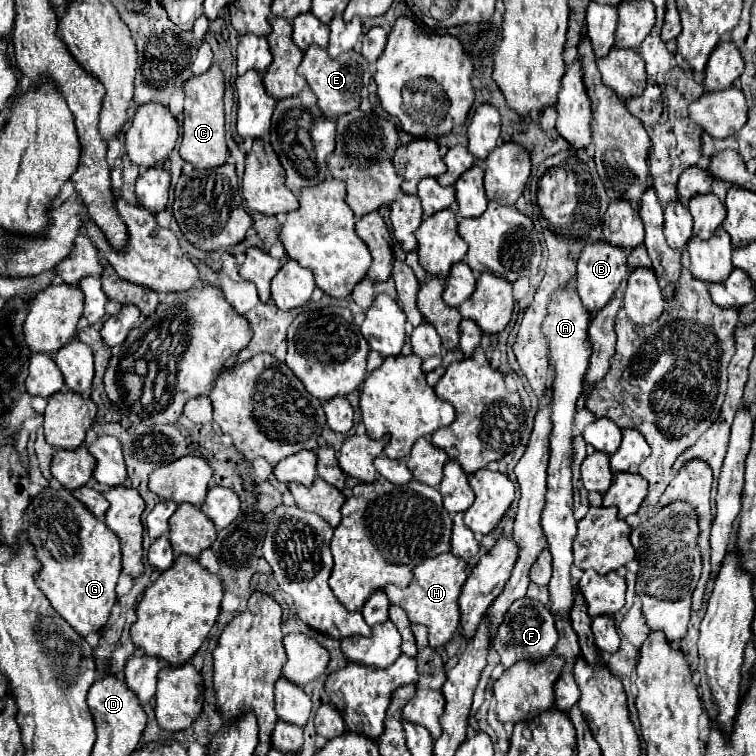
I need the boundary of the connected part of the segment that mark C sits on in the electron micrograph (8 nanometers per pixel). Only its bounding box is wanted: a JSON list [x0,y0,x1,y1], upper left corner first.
[179,64,227,170]

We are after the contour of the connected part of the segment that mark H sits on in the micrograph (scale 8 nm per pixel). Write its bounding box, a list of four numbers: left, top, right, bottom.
[385,552,467,648]

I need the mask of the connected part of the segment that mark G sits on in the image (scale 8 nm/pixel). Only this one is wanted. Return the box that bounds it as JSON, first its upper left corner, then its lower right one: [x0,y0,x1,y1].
[27,488,121,636]

